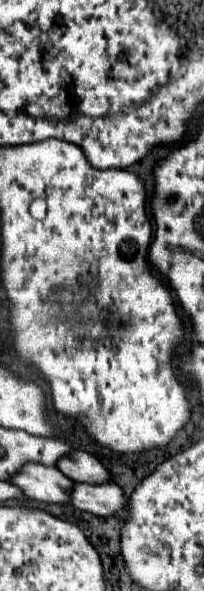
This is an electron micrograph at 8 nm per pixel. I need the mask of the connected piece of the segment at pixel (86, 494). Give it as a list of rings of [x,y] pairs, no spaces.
[[[76,482],[70,492],[70,504],[78,510],[92,512],[96,516],[110,516],[126,508],[126,498],[114,482],[106,484],[82,484]]]

